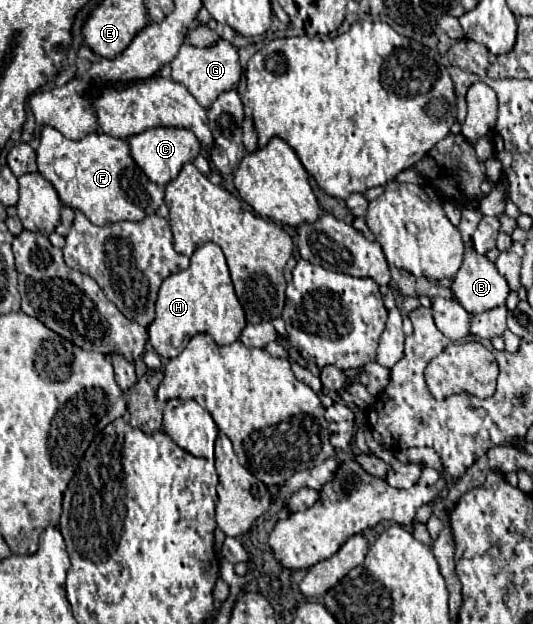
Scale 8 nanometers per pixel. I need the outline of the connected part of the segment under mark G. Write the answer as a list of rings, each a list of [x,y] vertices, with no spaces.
[[[219,40],[217,44],[207,46],[207,48],[197,48],[197,46],[191,46],[191,44],[183,44],[179,54],[171,62],[171,78],[175,82],[183,84],[203,108],[209,108],[221,92],[237,88],[237,82],[241,78],[237,48],[227,40]]]

